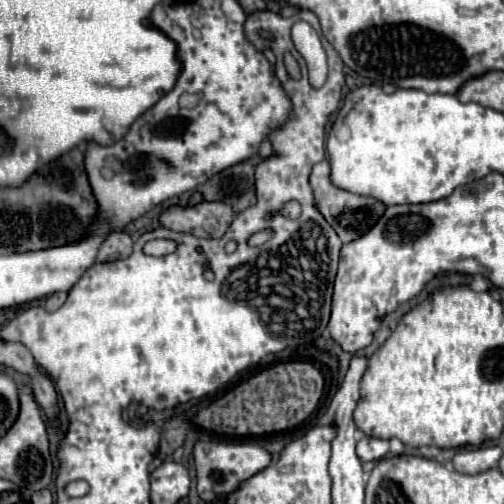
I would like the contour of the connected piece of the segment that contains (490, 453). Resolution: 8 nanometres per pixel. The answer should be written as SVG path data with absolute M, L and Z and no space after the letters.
M498 445L478 447L478 449L462 449L454 455L452 467L458 473L474 475L474 473L482 473L482 471L488 471L488 469L496 467L500 457L502 457L502 449Z

